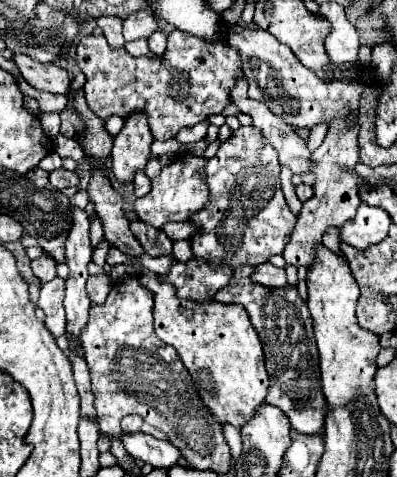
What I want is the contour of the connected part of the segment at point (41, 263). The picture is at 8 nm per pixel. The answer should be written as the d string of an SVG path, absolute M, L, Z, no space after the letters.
M40 256L36 260L30 262L30 268L32 268L32 274L40 280L40 282L50 282L56 278L56 262L50 260L50 256Z

